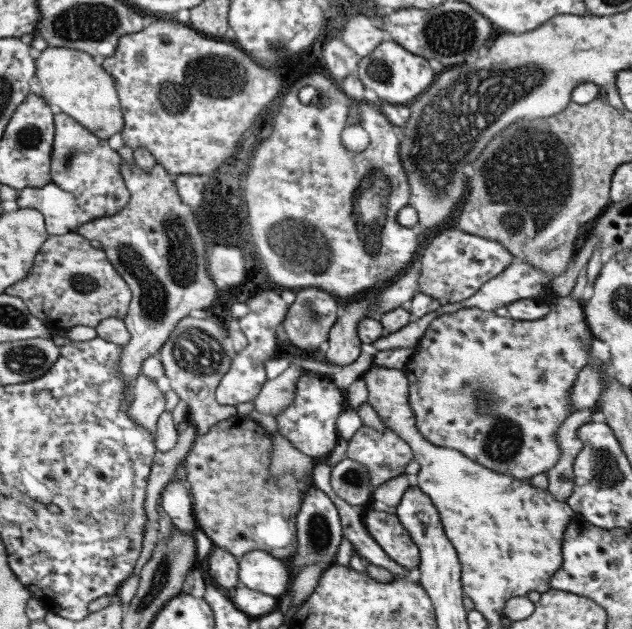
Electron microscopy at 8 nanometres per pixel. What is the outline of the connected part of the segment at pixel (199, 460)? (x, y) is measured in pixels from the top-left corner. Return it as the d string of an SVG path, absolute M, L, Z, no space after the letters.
M233 415L212 424L202 435L197 433L184 458L185 480L182 482L192 497L192 514L198 528L211 544L222 548L236 558L251 550L263 550L273 558L287 561L296 549L295 515L303 492L291 473L278 477L270 475L268 466L271 435L253 418Z

